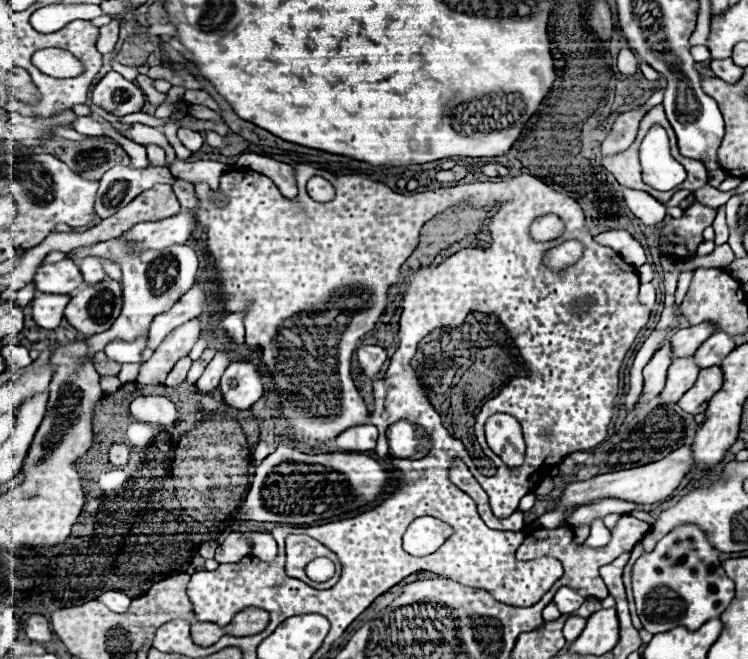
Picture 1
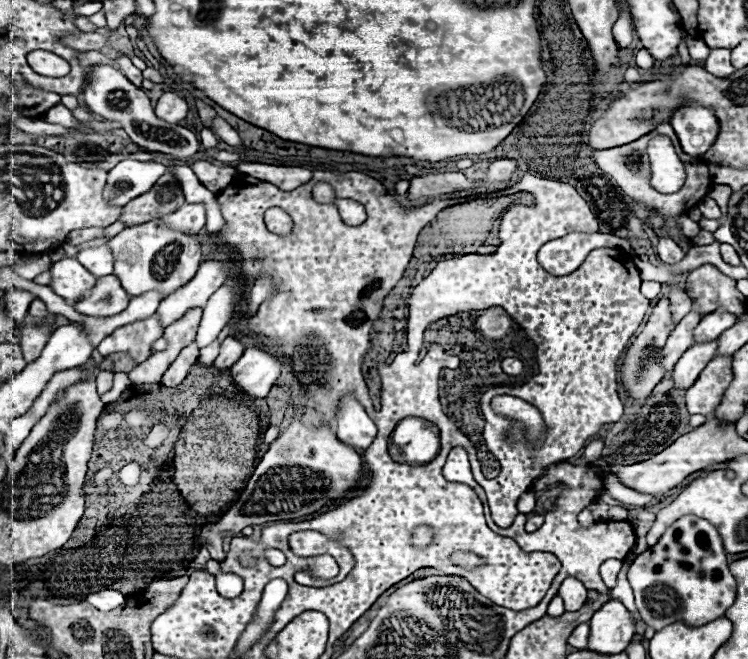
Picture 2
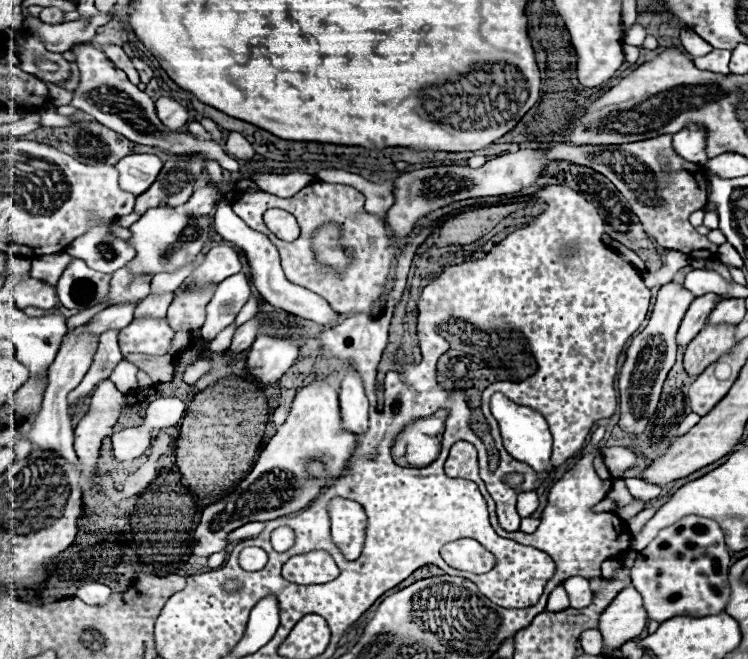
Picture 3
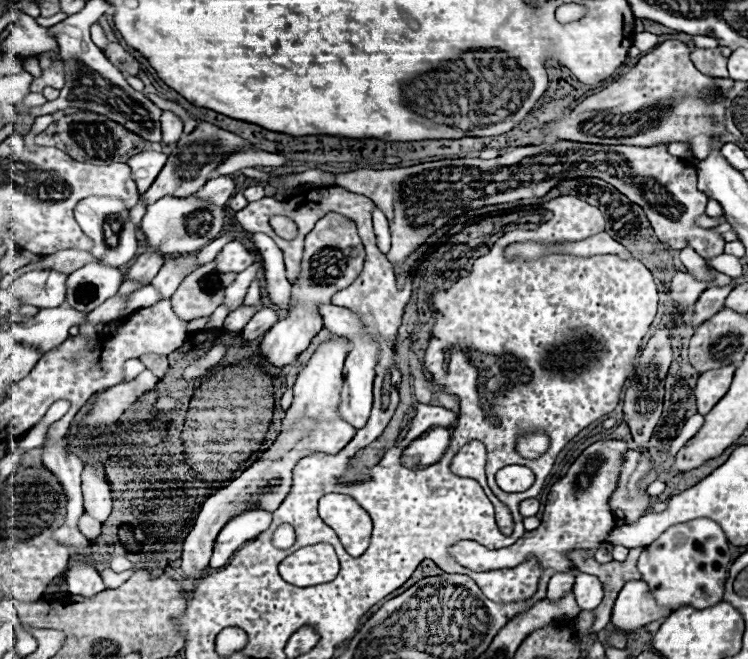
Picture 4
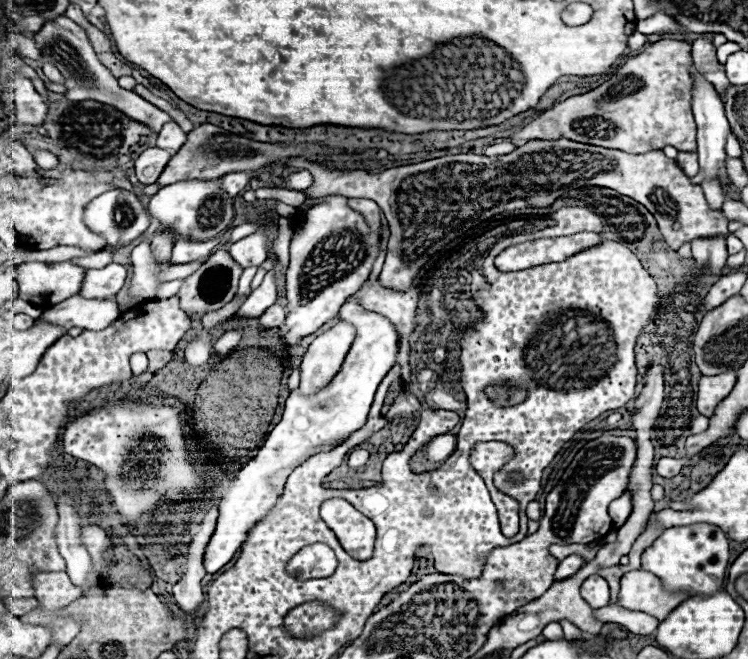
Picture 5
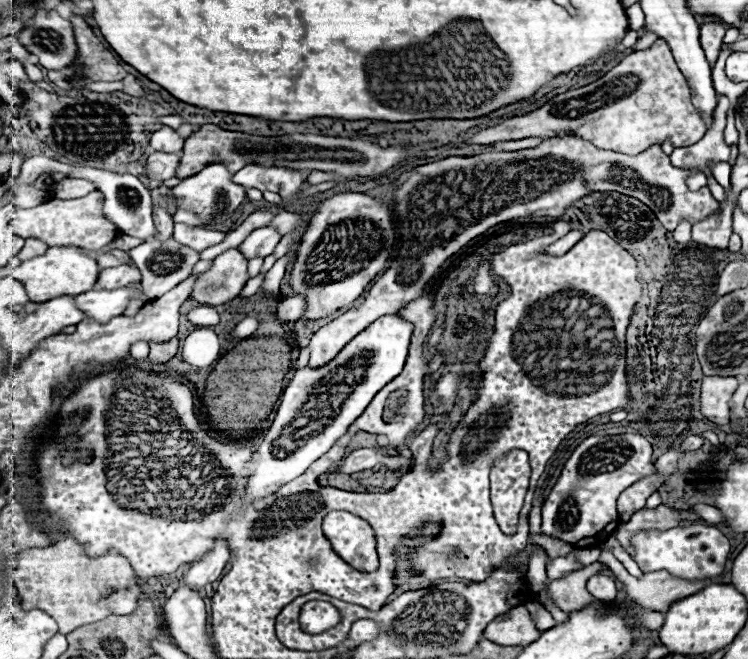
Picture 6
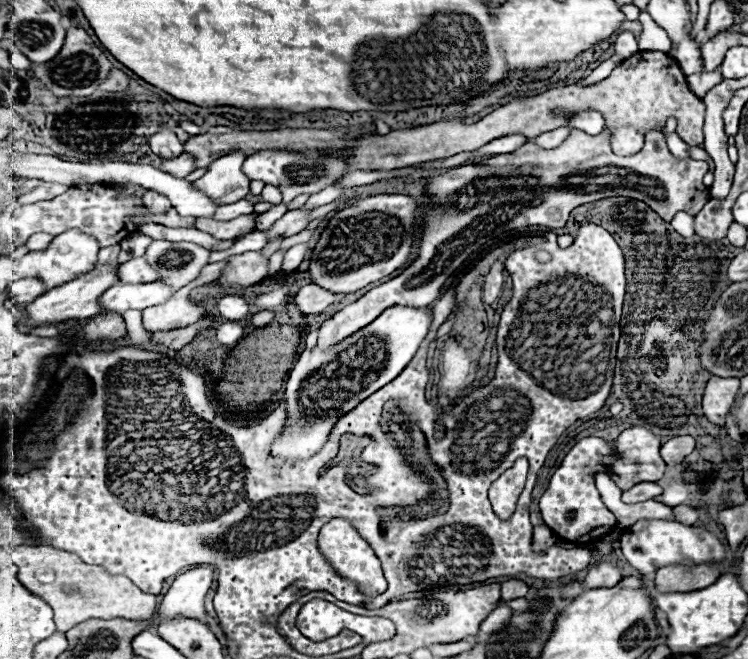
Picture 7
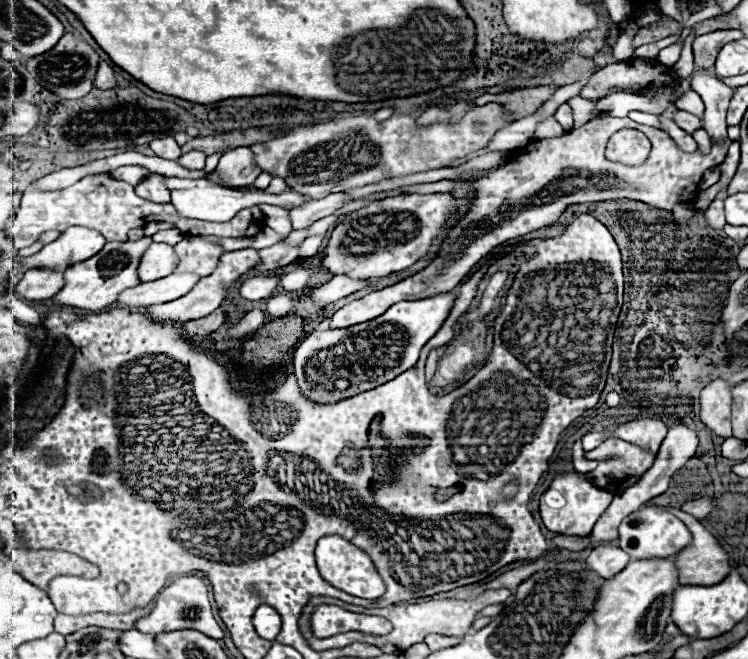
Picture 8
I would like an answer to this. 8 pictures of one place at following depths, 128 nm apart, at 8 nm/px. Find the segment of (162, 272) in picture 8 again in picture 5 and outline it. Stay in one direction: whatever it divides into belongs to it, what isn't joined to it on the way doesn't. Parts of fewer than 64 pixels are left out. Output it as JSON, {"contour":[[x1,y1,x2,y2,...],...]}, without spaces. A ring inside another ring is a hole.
{"contour":[[108,264,104,268,86,270,78,296,92,296,92,300,104,300,104,296,116,296,126,280,126,268,122,264]]}

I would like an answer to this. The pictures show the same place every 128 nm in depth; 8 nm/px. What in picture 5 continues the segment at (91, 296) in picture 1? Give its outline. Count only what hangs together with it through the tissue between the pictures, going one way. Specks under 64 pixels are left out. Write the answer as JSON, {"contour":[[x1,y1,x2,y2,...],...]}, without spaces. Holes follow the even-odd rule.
{"contour":[[160,232,152,238,150,242,150,248,152,248,152,258,154,260,160,260,160,262,166,262,170,258,170,252,172,252,172,246,174,246,174,236,170,232]]}

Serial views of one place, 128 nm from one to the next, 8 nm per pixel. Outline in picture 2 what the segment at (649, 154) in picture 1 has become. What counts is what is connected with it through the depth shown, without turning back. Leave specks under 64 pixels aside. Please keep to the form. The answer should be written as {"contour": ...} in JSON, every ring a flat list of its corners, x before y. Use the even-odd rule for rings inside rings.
{"contour":[[654,136,648,142,648,156,652,166,650,184,662,194,678,192,684,186,686,172,668,136]]}

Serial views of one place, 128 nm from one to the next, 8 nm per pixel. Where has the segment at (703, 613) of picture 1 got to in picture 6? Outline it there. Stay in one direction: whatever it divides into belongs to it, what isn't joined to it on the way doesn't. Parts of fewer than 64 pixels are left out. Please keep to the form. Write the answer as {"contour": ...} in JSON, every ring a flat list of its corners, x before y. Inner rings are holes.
{"contour":[[692,524,692,526,676,526,664,532,648,530,632,536,632,546,636,548,634,560,640,570,654,572,666,570,672,576,680,576,684,580,712,580,724,572,724,562,730,554,728,538,714,526]]}

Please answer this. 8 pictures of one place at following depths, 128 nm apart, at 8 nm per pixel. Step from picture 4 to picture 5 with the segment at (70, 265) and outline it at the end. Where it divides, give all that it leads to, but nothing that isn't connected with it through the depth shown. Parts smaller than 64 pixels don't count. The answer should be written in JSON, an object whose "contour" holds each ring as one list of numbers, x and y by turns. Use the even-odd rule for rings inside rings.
{"contour":[[104,250,96,252,96,254,90,254,90,256,76,256,76,258,70,258,72,264,80,264,82,268,102,268,102,266,108,266,112,262,112,256]]}

